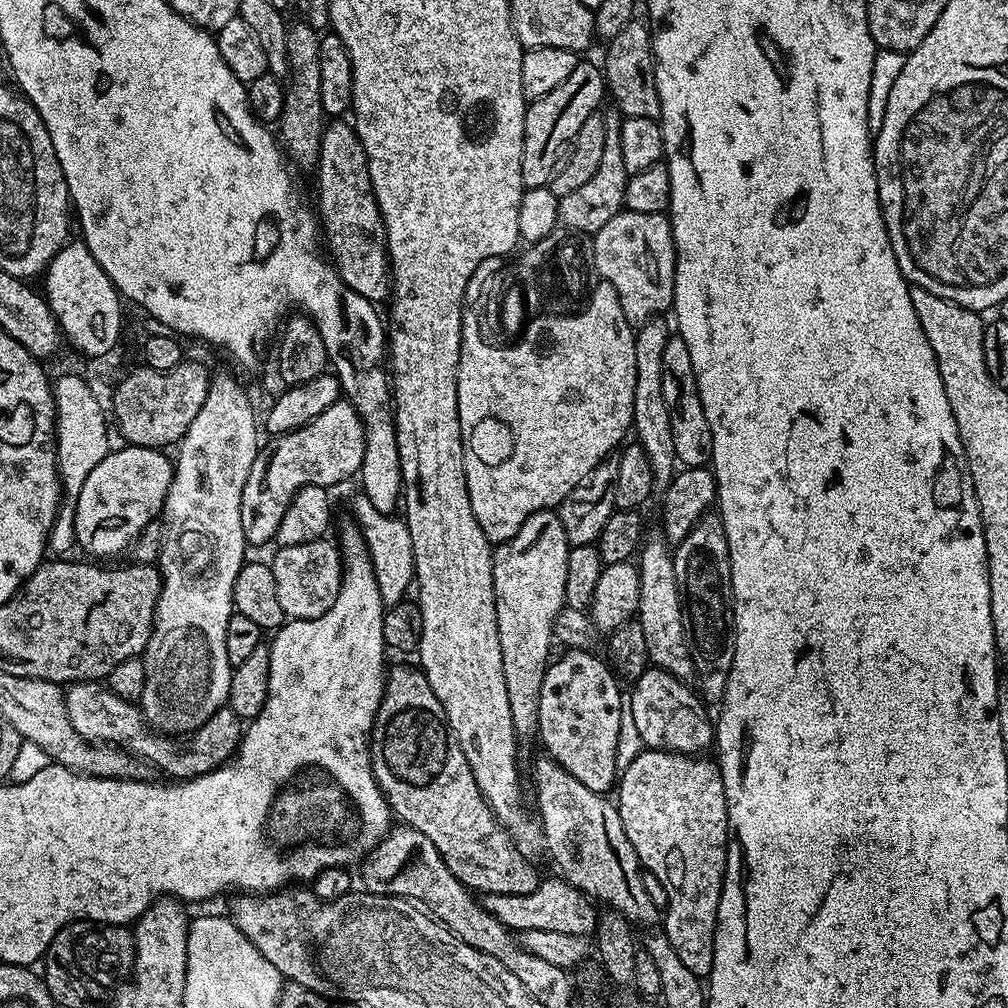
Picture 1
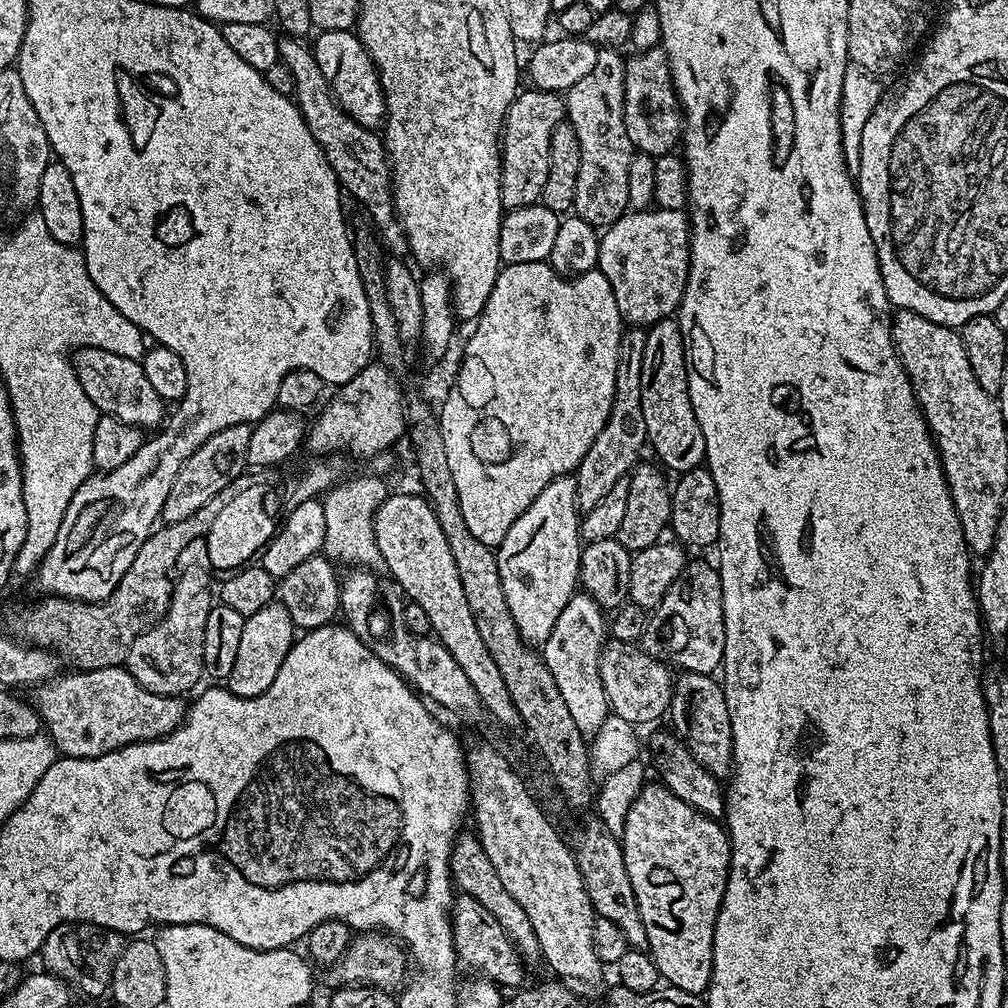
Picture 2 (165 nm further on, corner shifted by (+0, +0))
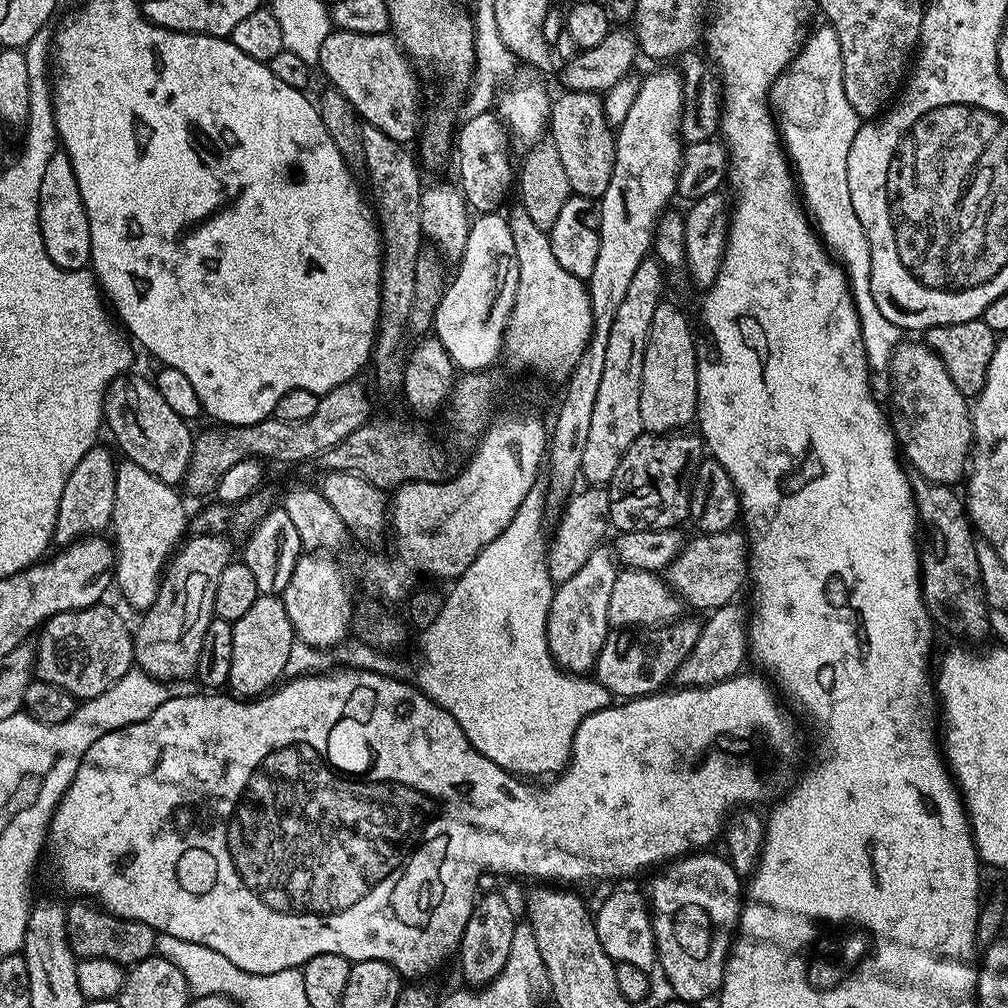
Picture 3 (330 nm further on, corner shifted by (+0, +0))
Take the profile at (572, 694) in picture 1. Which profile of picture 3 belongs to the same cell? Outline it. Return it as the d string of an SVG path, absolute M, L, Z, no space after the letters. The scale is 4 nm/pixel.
M608 546L595 548L586 563L566 582L555 585L546 622L550 654L558 667L569 674L588 674L595 669L596 659L606 642L610 625L610 594L618 571L618 561Z

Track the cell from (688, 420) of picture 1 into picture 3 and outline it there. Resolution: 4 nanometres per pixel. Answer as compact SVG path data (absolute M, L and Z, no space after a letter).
M661 302L654 310L646 354L642 362L642 390L638 406L642 410L642 426L648 434L667 434L687 429L696 419L696 345L688 316L676 304Z

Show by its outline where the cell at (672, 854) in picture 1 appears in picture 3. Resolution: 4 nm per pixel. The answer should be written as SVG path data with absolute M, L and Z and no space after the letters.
M701 850L685 854L679 860L671 861L655 873L652 885L646 891L646 899L652 914L652 929L656 939L658 968L664 971L672 996L692 1006L699 1000L708 1000L719 993L724 981L724 963L740 923L742 907L742 877L732 869L723 855L711 856L711 851Z

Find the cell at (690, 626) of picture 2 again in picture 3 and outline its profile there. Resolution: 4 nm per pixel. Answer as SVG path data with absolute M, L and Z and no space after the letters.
M681 618L663 626L648 626L643 630L612 630L596 659L594 679L616 698L650 696L661 691L667 680L676 675L676 667L700 642L700 624Z

